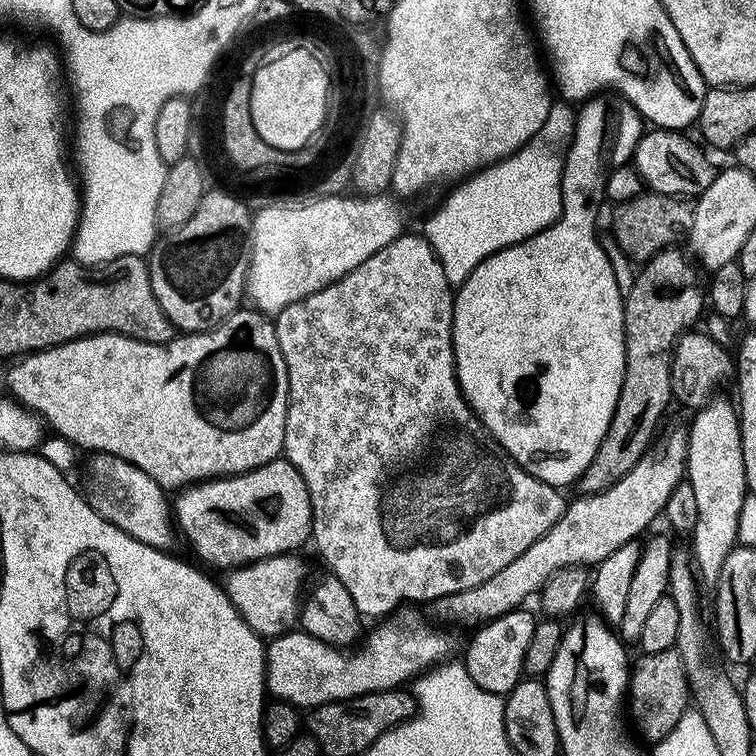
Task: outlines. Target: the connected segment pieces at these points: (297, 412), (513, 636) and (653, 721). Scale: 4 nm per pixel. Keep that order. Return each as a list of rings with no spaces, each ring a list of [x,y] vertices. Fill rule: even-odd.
[[[403,234],[397,237],[396,240],[390,242],[382,250],[375,252],[370,258],[366,258],[366,262],[362,262],[354,270],[350,270],[341,280],[336,280],[333,284],[328,284],[326,287],[320,288],[314,294],[310,294],[298,302],[286,306],[278,313],[274,320],[278,346],[282,350],[282,358],[286,362],[286,370],[288,371],[288,413],[286,414],[283,455],[300,471],[302,478],[306,482],[306,486],[310,490],[310,500],[312,502],[311,539],[314,541],[314,544],[316,540],[316,548],[320,551],[321,558],[332,567],[329,568],[331,575],[335,576],[337,580],[340,580],[342,586],[346,586],[346,590],[350,590],[350,598],[354,598],[354,606],[359,610],[361,617],[364,618],[368,618],[368,616],[380,616],[376,618],[384,618],[387,617],[384,616],[387,612],[394,611],[399,604],[404,604],[407,600],[429,600],[429,602],[435,602],[455,592],[470,590],[474,586],[486,582],[486,578],[494,578],[494,574],[498,574],[498,570],[510,566],[510,562],[514,562],[514,558],[518,558],[518,554],[522,554],[522,550],[530,550],[530,546],[534,546],[534,542],[540,540],[542,534],[546,534],[550,530],[550,526],[554,526],[554,522],[558,522],[558,518],[562,518],[566,507],[566,499],[564,500],[563,494],[560,493],[563,491],[557,485],[542,482],[539,475],[533,474],[527,468],[521,468],[507,452],[497,447],[486,435],[484,425],[476,419],[475,412],[468,407],[468,402],[464,399],[464,391],[460,389],[460,383],[456,380],[456,355],[452,349],[453,299],[453,285],[449,284],[446,274],[442,270],[442,262],[434,254],[434,250],[428,245],[428,241],[420,234],[416,234],[416,236]],[[382,482],[384,482],[384,532],[380,530],[380,524],[378,524],[378,518],[376,518],[378,516],[378,500],[380,500],[380,484]]]
[[[517,610],[489,620],[487,624],[479,625],[473,631],[476,633],[464,652],[462,663],[470,678],[474,678],[474,682],[478,682],[482,690],[505,697],[520,683],[524,676],[526,646],[530,646],[530,638],[534,638],[536,622],[537,617],[531,616],[528,610]]]
[[[679,651],[650,652],[641,657],[630,668],[626,704],[630,709],[631,723],[632,720],[636,723],[637,730],[651,742],[659,742],[667,738],[690,708],[688,676]]]

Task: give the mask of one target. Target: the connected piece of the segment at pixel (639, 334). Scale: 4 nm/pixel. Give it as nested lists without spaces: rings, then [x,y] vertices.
[[[671,248],[658,253],[647,261],[637,273],[634,286],[624,299],[623,336],[624,336],[624,374],[622,390],[612,415],[610,426],[583,475],[579,477],[576,488],[581,495],[592,495],[609,489],[625,477],[649,451],[649,444],[656,426],[663,416],[669,402],[672,402],[672,353],[675,343],[685,328],[691,327],[706,306],[703,289],[698,288],[697,269],[681,249]]]

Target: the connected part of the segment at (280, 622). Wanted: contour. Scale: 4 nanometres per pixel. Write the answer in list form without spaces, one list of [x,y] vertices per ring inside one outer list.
[[[294,554],[271,556],[252,564],[240,565],[227,573],[225,592],[243,620],[262,638],[283,635],[297,621],[302,600],[300,588],[304,580],[304,566],[297,558]]]

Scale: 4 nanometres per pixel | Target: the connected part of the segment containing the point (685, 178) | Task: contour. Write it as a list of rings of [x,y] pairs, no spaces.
[[[653,127],[641,135],[636,143],[634,167],[645,189],[663,196],[699,197],[701,192],[714,182],[718,168],[708,161],[705,149],[699,143],[684,137],[683,131],[668,131],[666,128]]]

